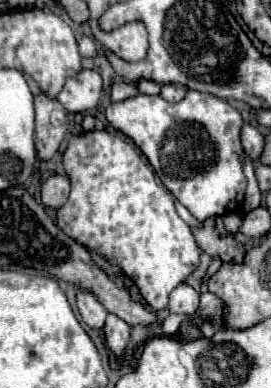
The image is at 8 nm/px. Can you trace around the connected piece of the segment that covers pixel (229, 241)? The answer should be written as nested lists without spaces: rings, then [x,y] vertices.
[[[210,217],[204,221],[202,229],[194,229],[194,237],[198,241],[198,247],[208,253],[210,257],[218,257],[226,263],[242,263],[244,259],[244,247],[230,235],[222,237],[216,231],[216,219]]]

